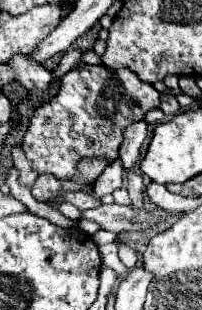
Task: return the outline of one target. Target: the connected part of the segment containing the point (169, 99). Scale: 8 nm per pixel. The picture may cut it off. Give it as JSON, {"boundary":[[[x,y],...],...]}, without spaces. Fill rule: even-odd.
{"boundary":[[[163,92],[163,94],[161,94],[159,110],[163,110],[167,116],[175,116],[175,114],[181,110],[179,102],[175,100],[175,94],[171,94],[171,92]]]}

